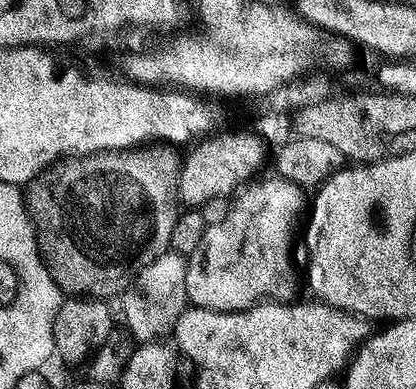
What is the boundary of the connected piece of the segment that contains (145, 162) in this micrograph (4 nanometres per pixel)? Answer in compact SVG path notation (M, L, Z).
M140 144L122 150L100 150L97 154L82 154L70 156L54 162L48 170L41 171L32 182L28 183L23 199L29 220L33 225L33 233L37 237L37 249L40 251L41 260L44 262L49 275L53 277L58 289L65 296L84 296L96 300L110 300L125 293L129 286L136 280L140 272L147 265L151 265L156 258L169 250L172 229L175 228L179 215L179 172L181 171L182 155L176 154L174 147L169 144Z

